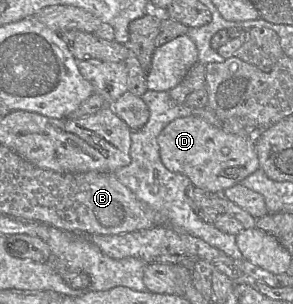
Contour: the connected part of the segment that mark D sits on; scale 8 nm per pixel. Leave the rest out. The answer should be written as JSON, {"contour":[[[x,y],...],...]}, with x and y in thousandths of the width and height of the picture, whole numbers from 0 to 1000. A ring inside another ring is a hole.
{"contour":[[[628,382],[577,405],[539,444],[543,507],[584,566],[645,586],[662,615],[758,635],[887,553],[867,454],[792,441],[676,382]]]}

